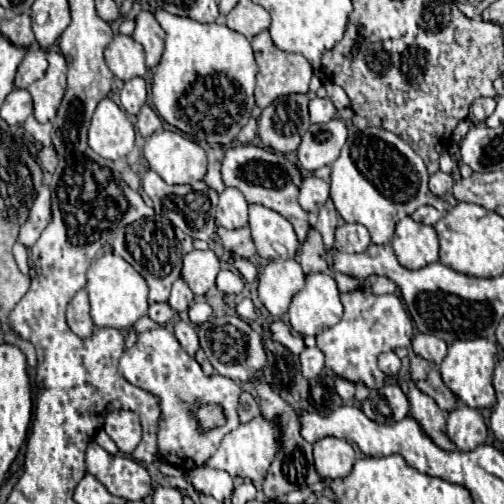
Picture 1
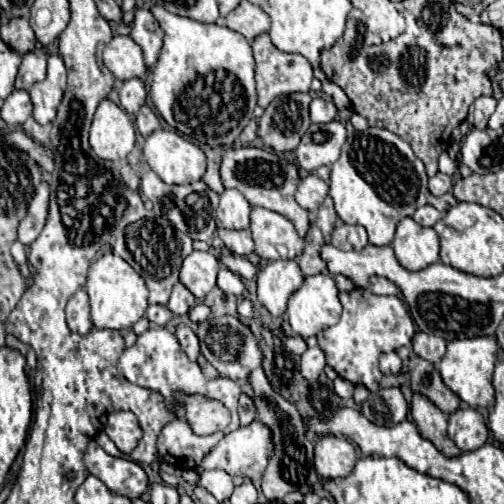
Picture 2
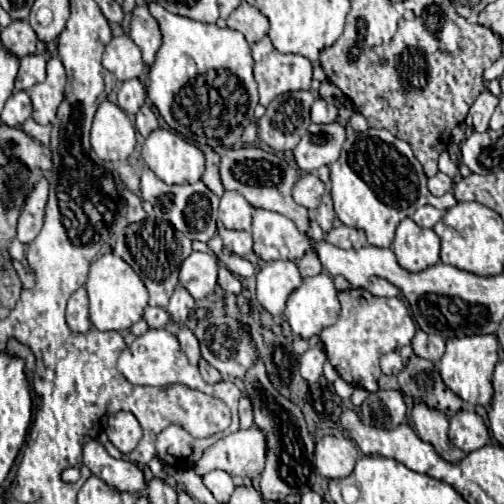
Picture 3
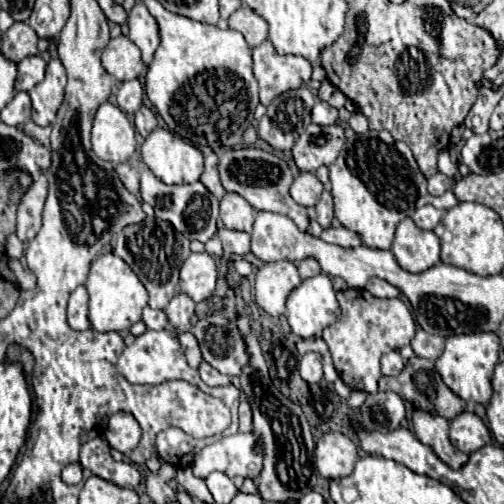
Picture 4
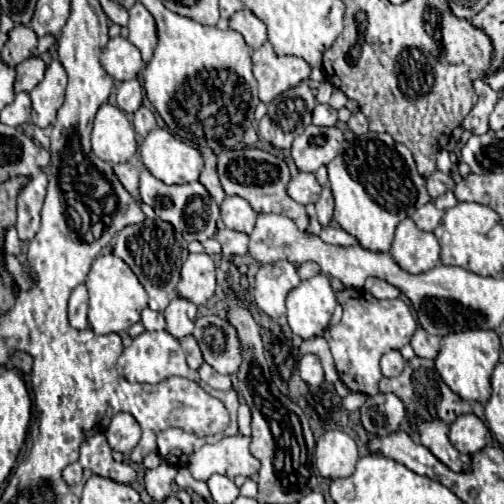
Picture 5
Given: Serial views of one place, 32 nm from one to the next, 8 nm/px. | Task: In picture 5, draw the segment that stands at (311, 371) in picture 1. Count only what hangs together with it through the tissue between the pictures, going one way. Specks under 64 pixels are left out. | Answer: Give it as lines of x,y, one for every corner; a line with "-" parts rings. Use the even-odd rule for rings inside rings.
312,354
302,356
298,368
300,368
300,376
302,376
302,380
306,384
320,386
324,382
324,370
322,370
322,364
320,364
320,360
316,356
312,356

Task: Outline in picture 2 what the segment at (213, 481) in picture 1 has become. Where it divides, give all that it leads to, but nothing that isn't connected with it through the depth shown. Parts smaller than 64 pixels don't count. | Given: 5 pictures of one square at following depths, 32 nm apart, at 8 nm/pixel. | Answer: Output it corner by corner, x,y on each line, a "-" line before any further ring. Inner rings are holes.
212,470
200,474
200,486
204,486
218,502
226,502
234,490
232,476
224,470

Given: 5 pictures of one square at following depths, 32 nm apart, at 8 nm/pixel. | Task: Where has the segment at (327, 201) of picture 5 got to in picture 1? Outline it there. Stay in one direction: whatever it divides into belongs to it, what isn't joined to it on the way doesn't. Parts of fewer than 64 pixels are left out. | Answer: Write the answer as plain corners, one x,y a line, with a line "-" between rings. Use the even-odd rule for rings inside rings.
328,200
328,202
320,208
320,212
318,212
318,222
316,222
316,228
320,230
326,248
332,248
332,246
334,246
334,230
336,230
336,224
338,224
338,212
336,212
332,200

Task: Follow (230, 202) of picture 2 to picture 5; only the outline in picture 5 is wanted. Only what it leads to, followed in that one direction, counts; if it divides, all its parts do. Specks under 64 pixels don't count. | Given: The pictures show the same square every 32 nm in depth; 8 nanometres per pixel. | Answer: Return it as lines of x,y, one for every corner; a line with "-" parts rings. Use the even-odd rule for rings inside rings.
226,196
224,204
220,206
220,214
222,214
222,222
230,230
244,232
244,234
250,234
254,230
254,224
258,218
252,206
240,196

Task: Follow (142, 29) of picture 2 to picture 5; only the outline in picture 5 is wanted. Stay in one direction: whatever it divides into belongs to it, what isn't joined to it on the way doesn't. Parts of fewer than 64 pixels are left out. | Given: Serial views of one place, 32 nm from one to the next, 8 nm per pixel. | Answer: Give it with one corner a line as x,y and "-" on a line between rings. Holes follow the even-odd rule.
136,2
128,12
130,12
130,22
128,22
130,36
128,36
128,40
142,52
142,60
148,62
152,58
154,48
156,48
154,18
140,2

